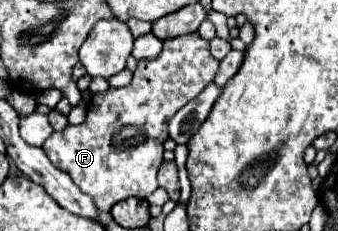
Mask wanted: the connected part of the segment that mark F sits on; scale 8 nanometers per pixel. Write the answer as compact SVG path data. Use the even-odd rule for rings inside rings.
M198 32L186 34L182 38L164 40L162 52L154 60L138 60L134 70L134 80L126 88L110 88L104 94L94 94L88 104L86 120L78 126L68 124L64 130L54 132L42 146L46 156L54 166L68 172L74 184L88 194L100 210L110 210L116 202L124 198L148 198L156 188L156 172L162 164L164 146L162 142L168 138L166 122L174 116L186 102L196 98L214 78L218 70L218 60L210 52L210 42L202 40Z

